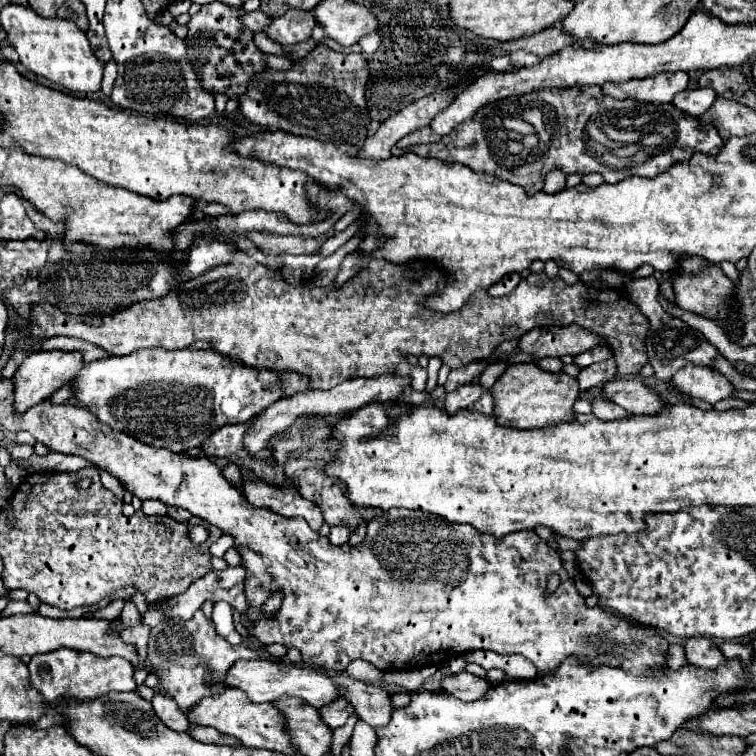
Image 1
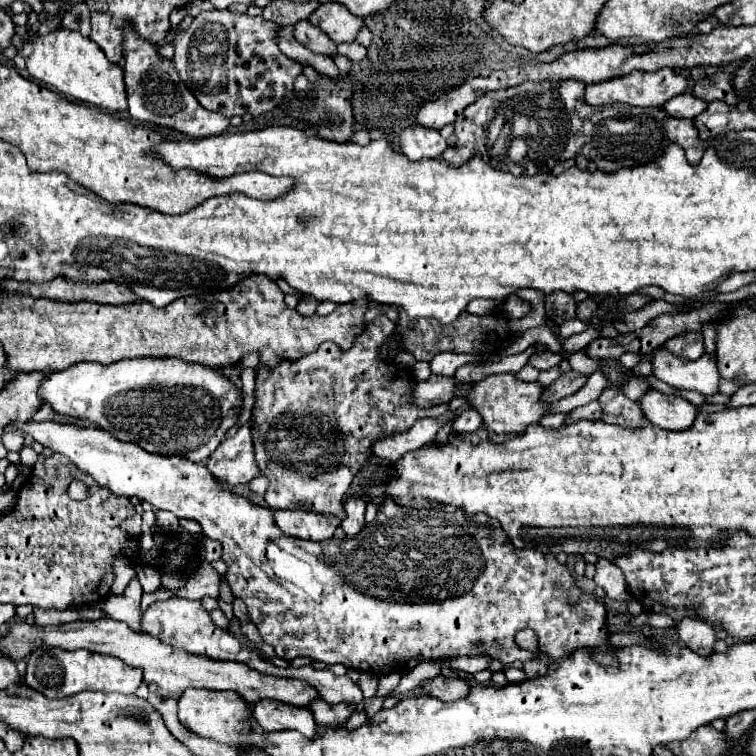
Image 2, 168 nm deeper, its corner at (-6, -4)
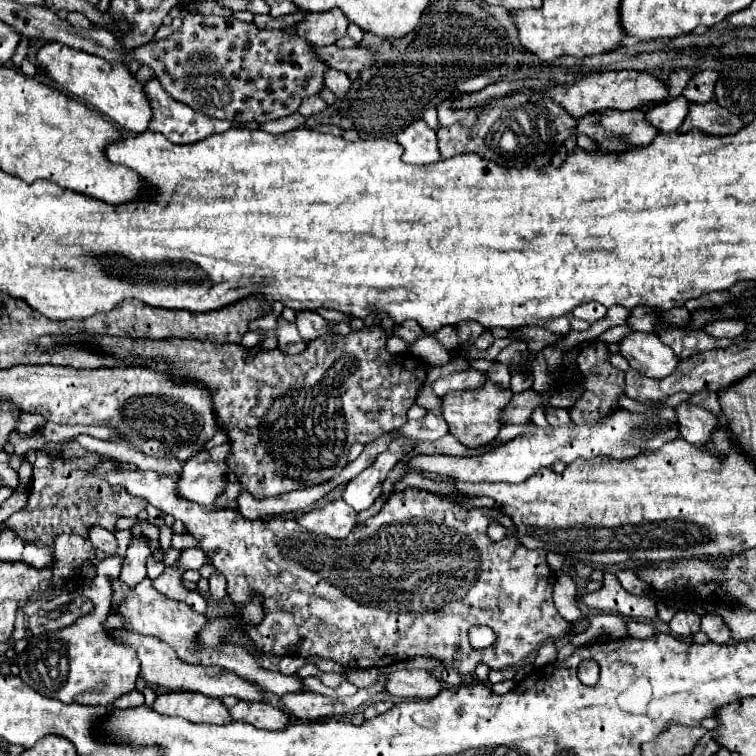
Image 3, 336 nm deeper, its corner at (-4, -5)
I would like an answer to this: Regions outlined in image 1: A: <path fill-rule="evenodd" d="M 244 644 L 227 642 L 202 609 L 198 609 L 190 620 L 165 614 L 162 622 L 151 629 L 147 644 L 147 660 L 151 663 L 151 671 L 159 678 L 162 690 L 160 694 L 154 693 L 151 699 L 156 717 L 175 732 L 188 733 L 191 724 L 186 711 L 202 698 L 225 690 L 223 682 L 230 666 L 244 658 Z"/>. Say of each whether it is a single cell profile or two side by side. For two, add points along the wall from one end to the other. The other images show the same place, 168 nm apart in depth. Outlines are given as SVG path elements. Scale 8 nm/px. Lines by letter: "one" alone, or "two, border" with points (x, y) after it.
A: two, border (162, 692), (166, 692), (185, 713)

